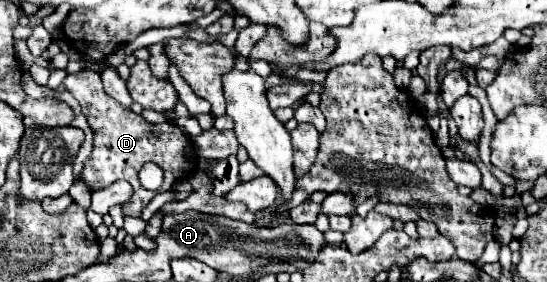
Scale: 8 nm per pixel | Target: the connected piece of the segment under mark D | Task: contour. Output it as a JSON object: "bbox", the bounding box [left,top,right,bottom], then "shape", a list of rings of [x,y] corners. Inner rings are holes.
{"bbox":[64,70,196,218],"shape":[[[80,70],[76,74],[68,74],[64,78],[66,90],[80,102],[84,116],[88,118],[90,128],[94,128],[94,148],[90,158],[84,162],[82,180],[88,184],[90,190],[100,190],[116,180],[126,180],[134,188],[131,199],[122,205],[126,216],[140,218],[142,210],[158,194],[155,191],[147,191],[138,182],[138,172],[146,162],[154,162],[164,170],[166,176],[166,190],[172,188],[174,182],[184,180],[190,172],[196,168],[196,154],[194,146],[190,146],[190,138],[174,124],[150,124],[140,114],[134,114],[130,108],[118,106],[114,98],[110,98],[102,90],[102,80],[98,72],[92,70]]]}

